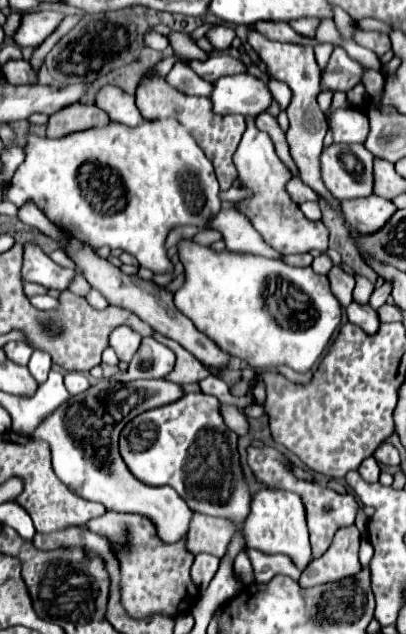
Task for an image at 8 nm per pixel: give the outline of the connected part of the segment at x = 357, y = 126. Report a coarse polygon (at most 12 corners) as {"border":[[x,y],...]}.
{"border":[[333,92],[317,104],[331,122],[333,140],[363,144],[369,130],[361,110],[331,110]]}

